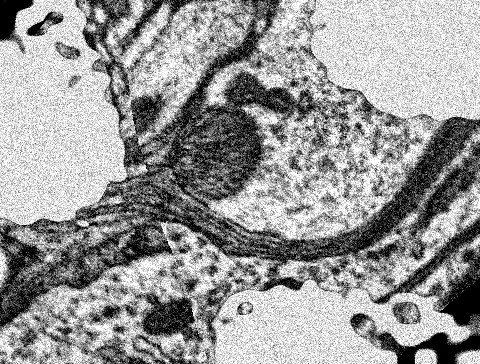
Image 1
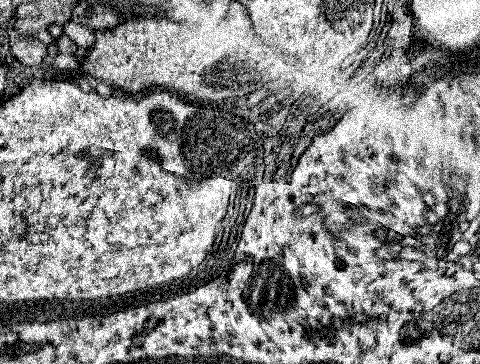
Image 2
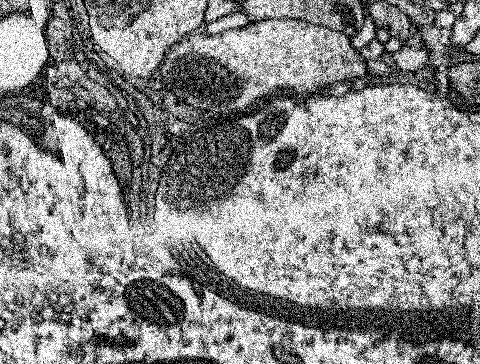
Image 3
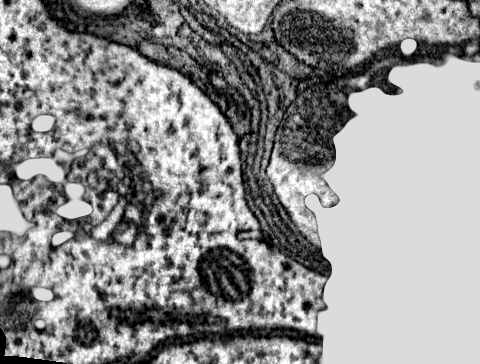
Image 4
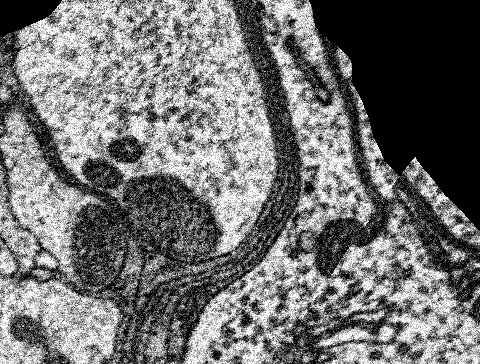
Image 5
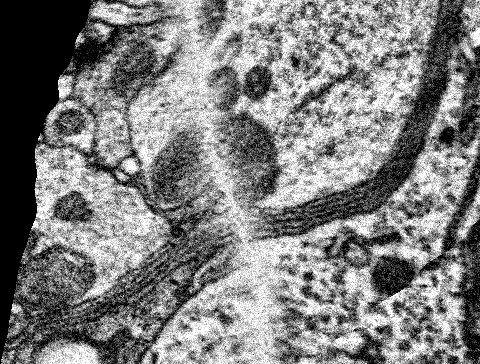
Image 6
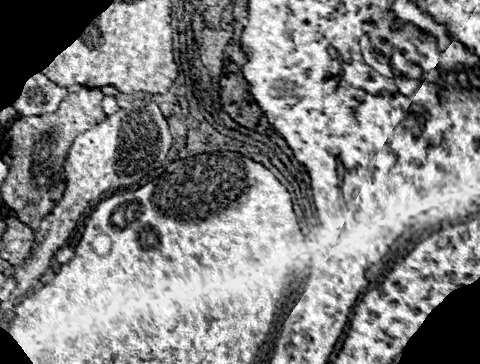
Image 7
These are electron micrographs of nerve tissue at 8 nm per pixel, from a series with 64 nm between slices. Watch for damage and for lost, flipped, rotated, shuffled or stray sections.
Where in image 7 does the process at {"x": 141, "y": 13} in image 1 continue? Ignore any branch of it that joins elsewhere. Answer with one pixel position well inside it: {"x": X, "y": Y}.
{"x": 40, "y": 97}

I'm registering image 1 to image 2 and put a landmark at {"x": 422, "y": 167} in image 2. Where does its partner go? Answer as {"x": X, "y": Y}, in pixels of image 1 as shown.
{"x": 136, "y": 333}

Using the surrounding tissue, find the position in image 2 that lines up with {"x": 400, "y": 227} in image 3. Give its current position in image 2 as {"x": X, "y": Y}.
{"x": 11, "y": 223}

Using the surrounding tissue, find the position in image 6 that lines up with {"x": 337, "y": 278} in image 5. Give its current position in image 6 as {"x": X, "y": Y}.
{"x": 335, "y": 318}

